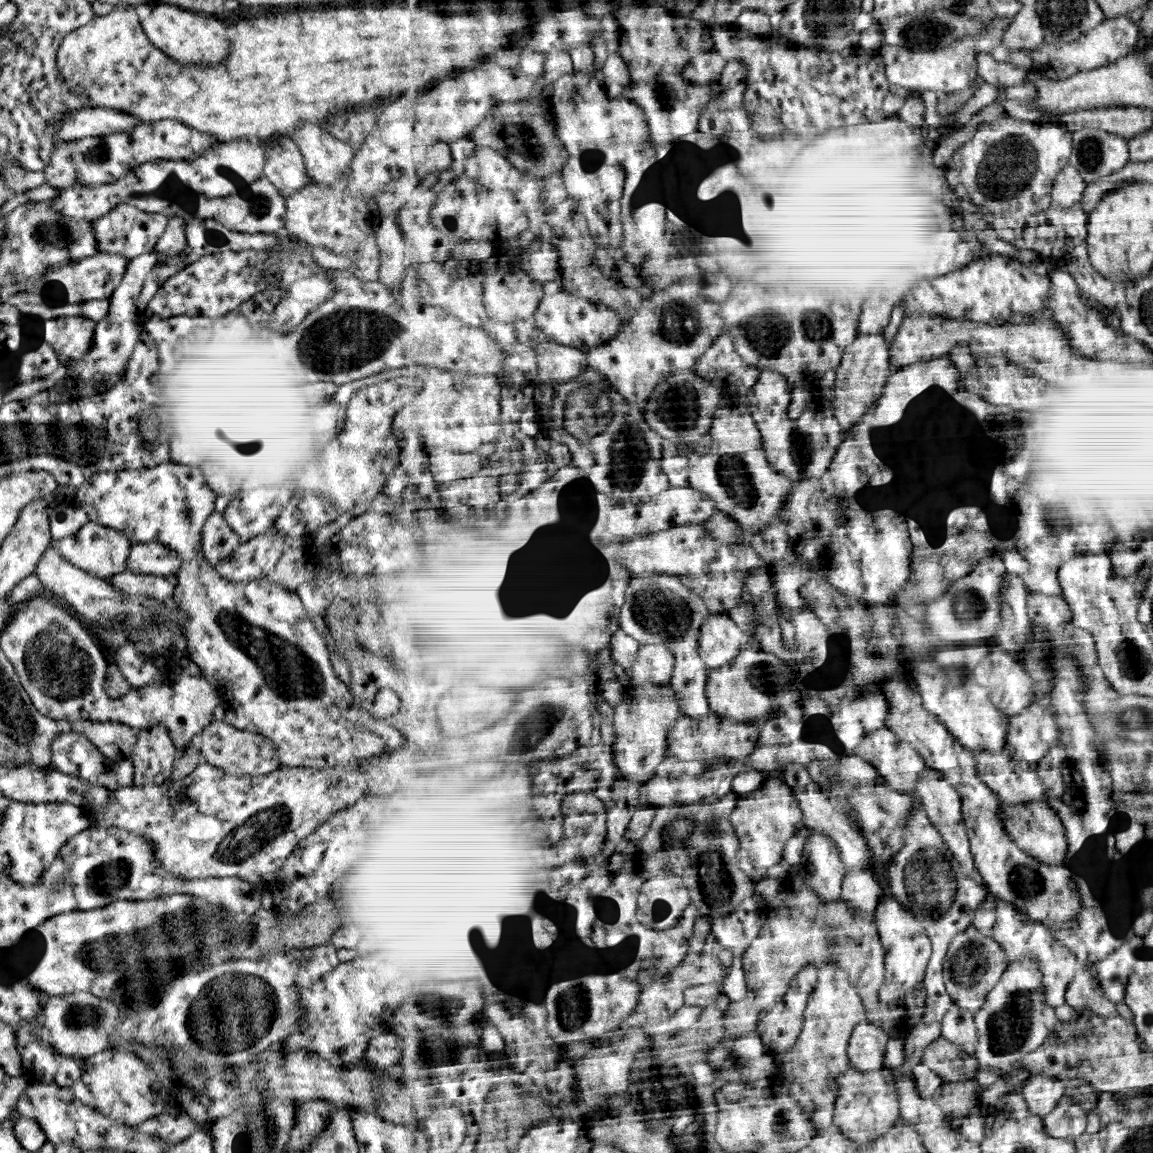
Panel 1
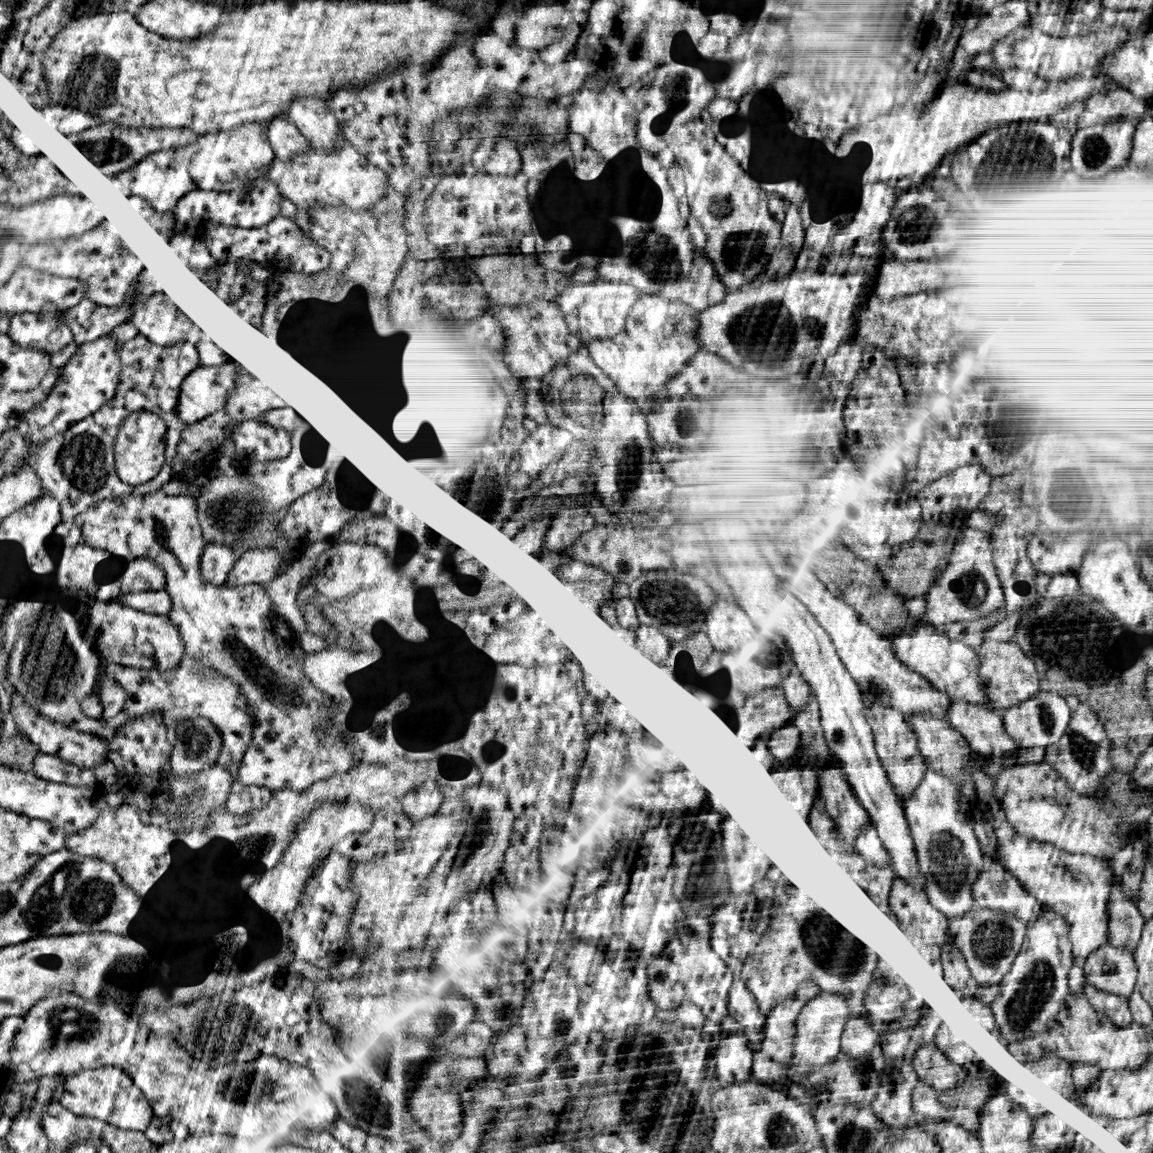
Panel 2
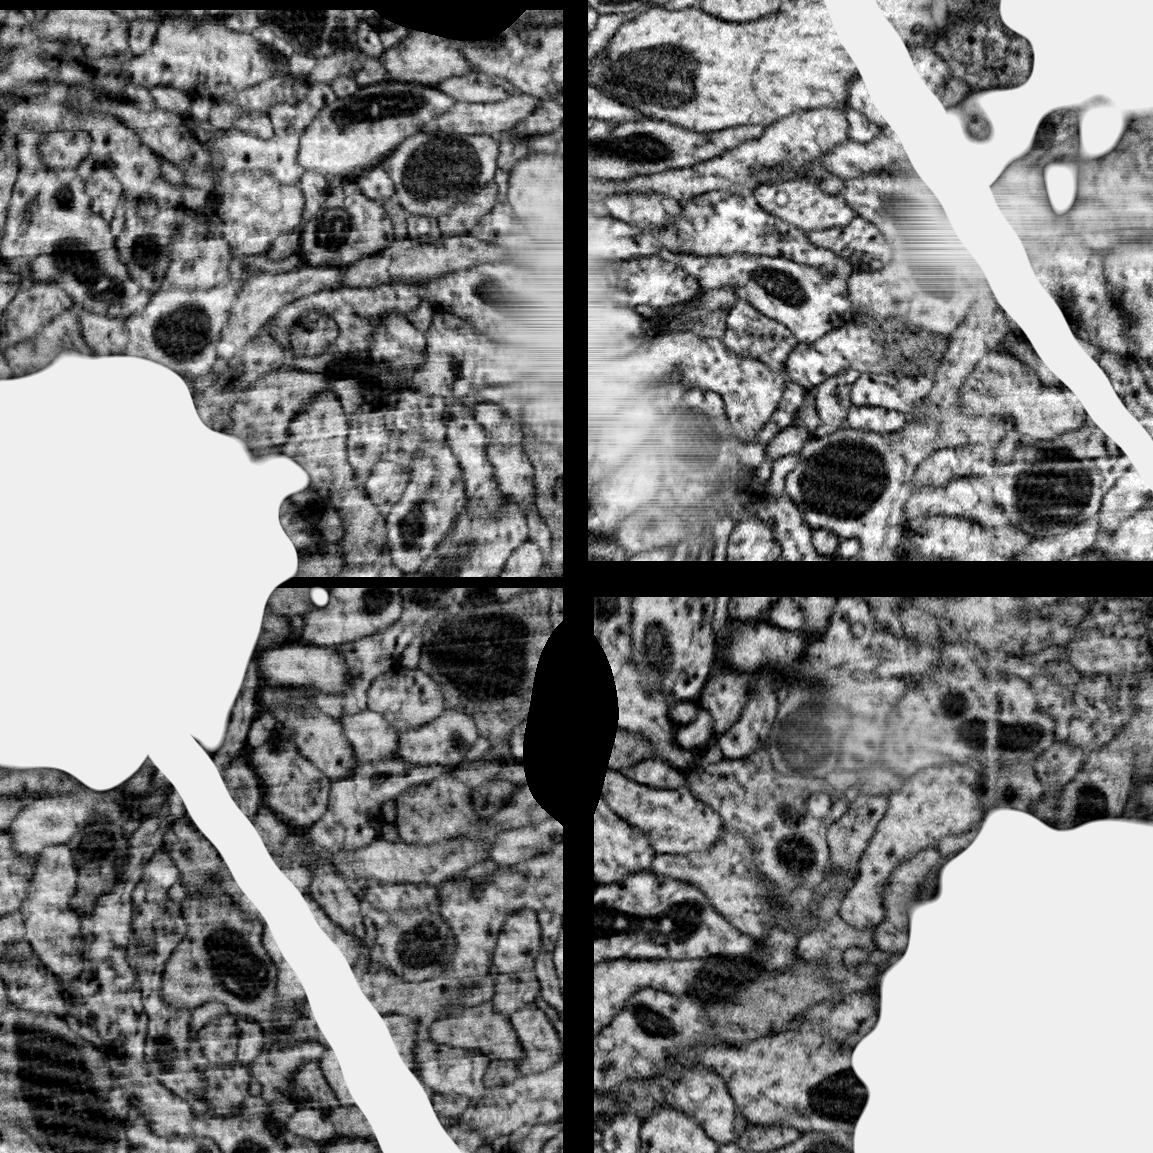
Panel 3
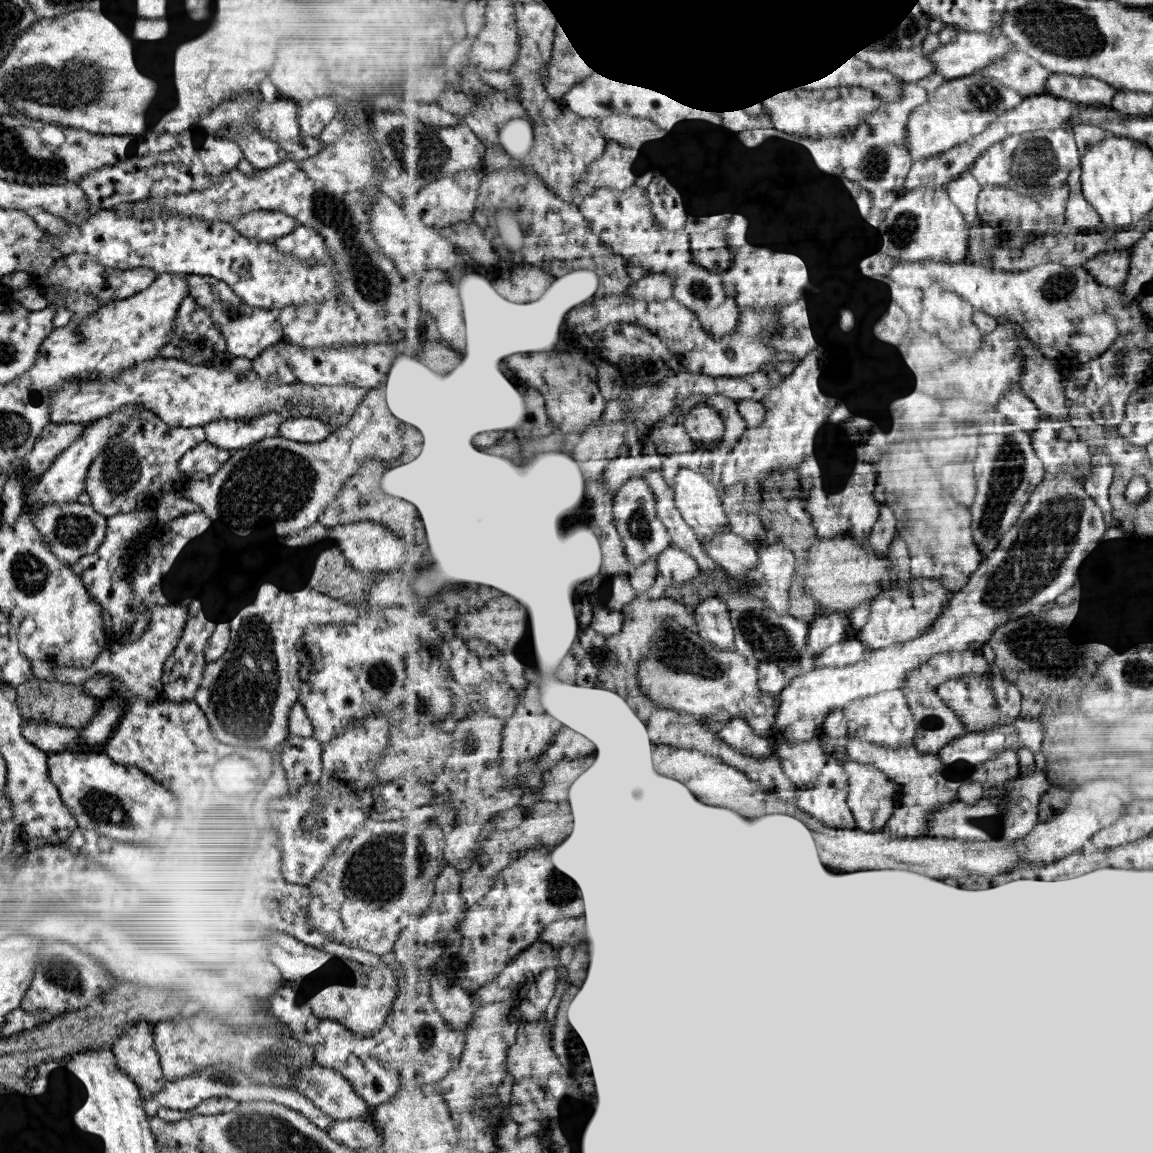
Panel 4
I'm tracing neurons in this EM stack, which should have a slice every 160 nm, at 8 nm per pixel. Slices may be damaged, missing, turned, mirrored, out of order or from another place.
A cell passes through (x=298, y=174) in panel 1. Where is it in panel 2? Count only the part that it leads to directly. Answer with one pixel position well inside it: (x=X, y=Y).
(x=287, y=142)

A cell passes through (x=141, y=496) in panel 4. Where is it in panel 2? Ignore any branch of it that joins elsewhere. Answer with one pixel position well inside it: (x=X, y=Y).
(x=77, y=468)

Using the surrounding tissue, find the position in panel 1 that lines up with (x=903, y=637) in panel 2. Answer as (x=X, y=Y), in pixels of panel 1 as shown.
(x=887, y=655)

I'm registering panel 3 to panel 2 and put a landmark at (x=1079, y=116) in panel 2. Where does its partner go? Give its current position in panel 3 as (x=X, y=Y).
(x=497, y=121)

